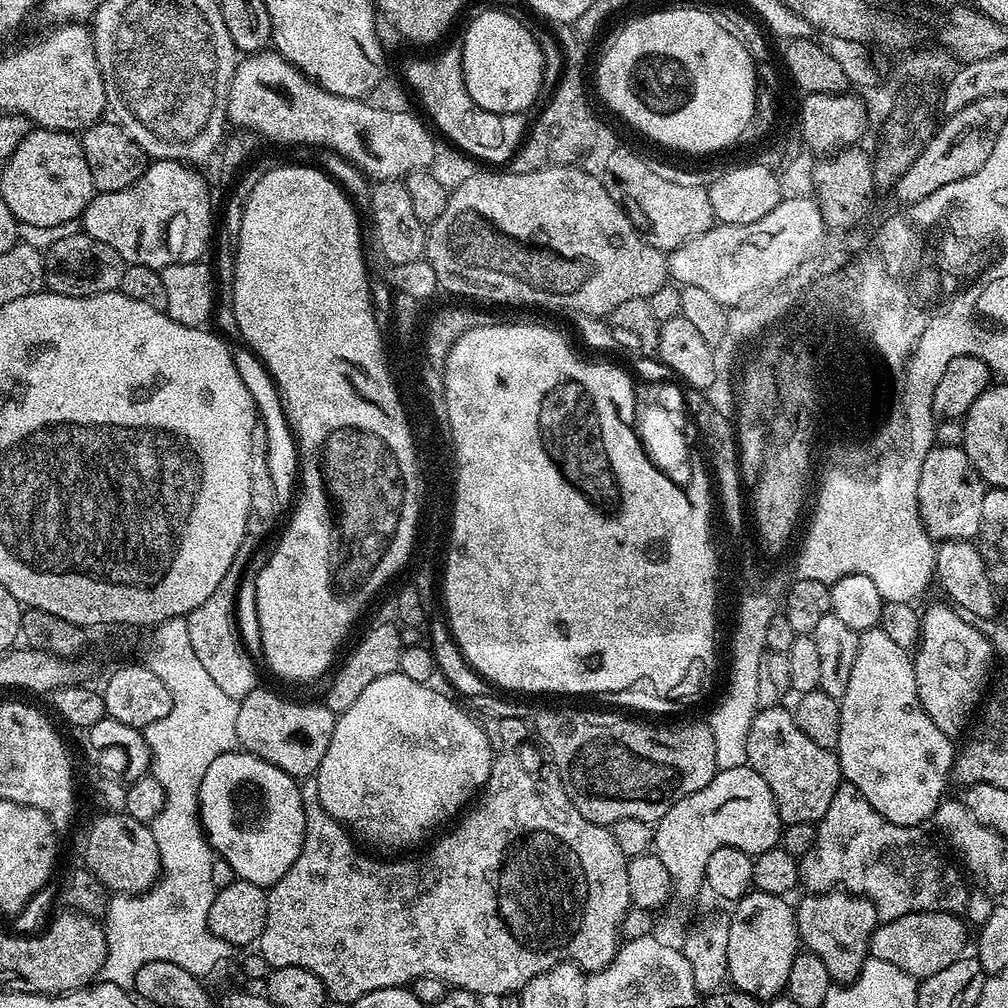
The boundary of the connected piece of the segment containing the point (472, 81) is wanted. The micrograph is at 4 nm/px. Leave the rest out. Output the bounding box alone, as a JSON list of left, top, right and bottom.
[462,12,546,113]

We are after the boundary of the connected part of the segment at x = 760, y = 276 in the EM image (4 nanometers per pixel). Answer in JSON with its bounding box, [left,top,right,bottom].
[666,214,810,304]

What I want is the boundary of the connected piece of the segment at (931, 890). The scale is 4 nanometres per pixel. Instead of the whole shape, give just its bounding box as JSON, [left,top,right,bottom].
[799,783,969,921]

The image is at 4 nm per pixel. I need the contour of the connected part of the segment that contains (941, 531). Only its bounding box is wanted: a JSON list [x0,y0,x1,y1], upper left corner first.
[918,444,986,541]

